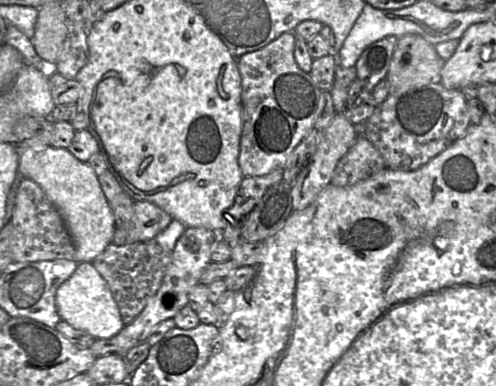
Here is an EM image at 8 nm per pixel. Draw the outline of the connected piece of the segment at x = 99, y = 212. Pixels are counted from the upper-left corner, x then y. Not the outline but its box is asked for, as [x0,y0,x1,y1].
[18,148,115,262]

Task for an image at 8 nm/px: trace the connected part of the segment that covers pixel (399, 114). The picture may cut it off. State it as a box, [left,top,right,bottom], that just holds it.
[359,82,470,170]

